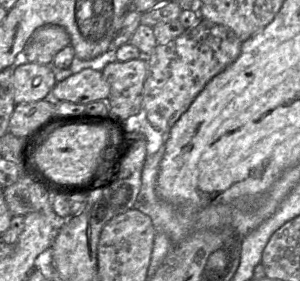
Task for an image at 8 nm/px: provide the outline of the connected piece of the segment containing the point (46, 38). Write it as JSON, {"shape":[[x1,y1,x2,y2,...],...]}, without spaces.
{"shape":[[46,24,37,28,28,40,22,59,44,65,51,65,55,55,70,45,70,36,59,25]]}

